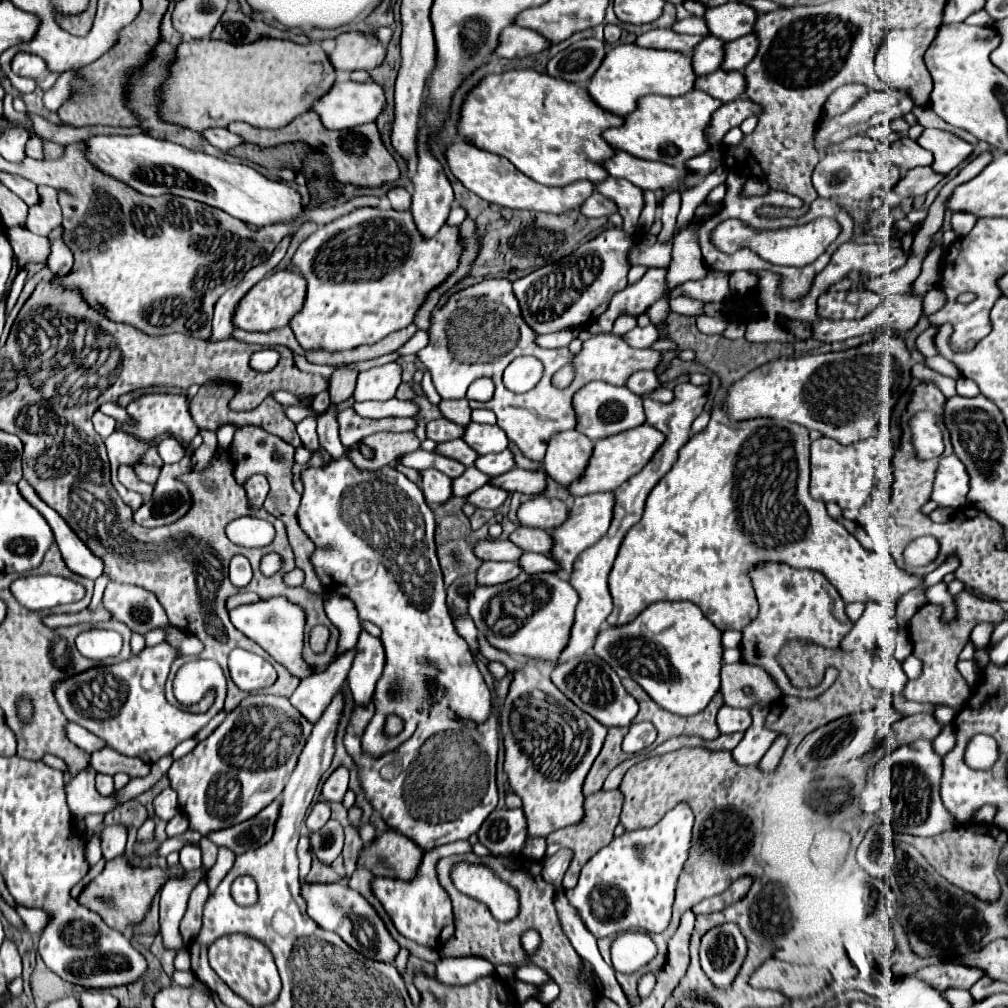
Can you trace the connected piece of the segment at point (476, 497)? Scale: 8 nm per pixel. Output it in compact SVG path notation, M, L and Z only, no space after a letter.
M482 486L466 496L466 504L474 504L476 508L492 508L496 510L506 500L506 490L496 486Z

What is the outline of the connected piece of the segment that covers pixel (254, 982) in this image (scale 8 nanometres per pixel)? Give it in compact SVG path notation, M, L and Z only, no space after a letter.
M228 936L222 938L222 942L214 942L208 950L210 966L212 970L246 1002L252 1006L266 1006L272 1004L278 998L280 992L280 976L276 970L276 964L272 962L272 954L264 950L258 942L252 942L252 938L244 936Z

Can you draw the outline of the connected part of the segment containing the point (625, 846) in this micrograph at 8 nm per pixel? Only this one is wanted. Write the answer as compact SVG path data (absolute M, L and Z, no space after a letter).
M678 802L656 826L624 832L608 846L600 848L584 864L578 884L566 892L566 898L596 938L626 930L652 934L662 932L668 926L676 878L688 856L692 840L692 822L694 814L690 806L686 802Z

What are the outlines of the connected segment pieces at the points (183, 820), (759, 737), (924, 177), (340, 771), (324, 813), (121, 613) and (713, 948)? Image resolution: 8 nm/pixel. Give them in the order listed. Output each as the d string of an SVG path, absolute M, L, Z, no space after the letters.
M178 812L166 826L166 834L172 836L172 834L182 834L188 830L188 818L184 812Z
M759 704L750 709L752 716L752 726L744 732L742 742L732 750L734 762L740 766L750 766L750 764L758 764L762 760L762 756L766 754L766 750L770 748L770 744L774 742L774 738L778 736L776 732L768 730L764 724L764 720L768 714L768 706Z
M912 168L912 170L906 170L902 174L900 182L892 190L888 190L888 192L896 194L900 198L912 198L912 196L926 194L940 180L942 180L942 174L936 174L930 168Z
M338 766L328 780L322 786L322 796L328 802L342 802L342 796L348 790L348 768L346 766Z
M320 800L320 802L316 802L312 806L312 810L310 810L308 818L306 818L306 826L308 826L308 830L316 832L316 830L320 830L326 824L328 818L330 818L330 808L328 808L326 802Z
M110 582L106 586L102 604L112 612L116 620L124 622L138 634L146 634L152 628L168 624L164 608L156 596L134 584Z
M732 922L710 928L700 940L700 964L704 974L726 988L746 958L746 938Z

